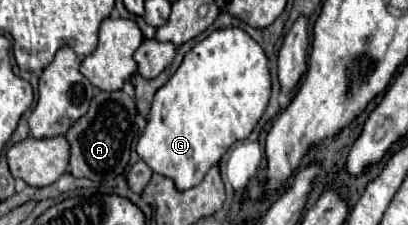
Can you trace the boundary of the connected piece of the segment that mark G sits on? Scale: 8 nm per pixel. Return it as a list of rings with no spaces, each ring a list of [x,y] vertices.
[[[241,27],[217,29],[183,57],[183,63],[175,75],[155,93],[147,127],[137,143],[137,153],[155,173],[173,179],[179,191],[191,189],[203,181],[209,167],[217,165],[235,141],[247,139],[251,135],[269,103],[269,95],[271,73],[263,47]]]

